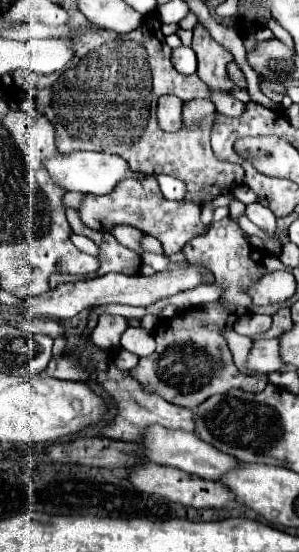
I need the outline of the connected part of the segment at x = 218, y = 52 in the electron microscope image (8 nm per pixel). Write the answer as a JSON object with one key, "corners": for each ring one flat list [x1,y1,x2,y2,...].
{"corners":[[198,24,194,28,194,40,192,40,192,50,196,52,198,58,198,78,208,84,212,90,232,90,234,82,226,74,226,64,234,60,234,56,220,46,204,28]]}

